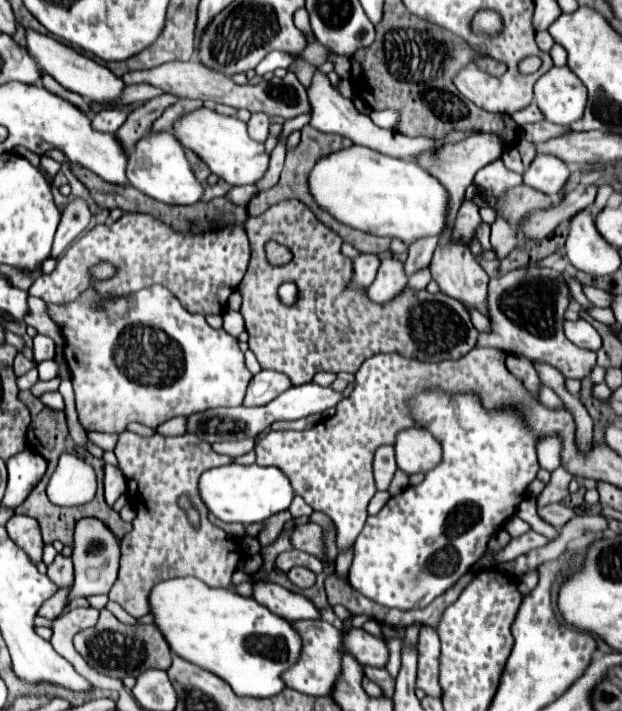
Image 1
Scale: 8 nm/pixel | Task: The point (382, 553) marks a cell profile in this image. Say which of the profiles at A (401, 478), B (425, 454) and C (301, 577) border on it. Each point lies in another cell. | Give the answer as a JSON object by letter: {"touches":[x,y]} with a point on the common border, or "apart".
{"A":{"touches":[401,490]},"B":{"touches":[440,446]},"C":"apart"}

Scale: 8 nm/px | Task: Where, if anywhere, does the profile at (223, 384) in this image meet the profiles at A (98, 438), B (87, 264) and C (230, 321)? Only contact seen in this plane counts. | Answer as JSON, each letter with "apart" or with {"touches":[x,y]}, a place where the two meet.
{"A":{"touches":[102,432]},"B":{"touches":[129,294]},"C":{"touches":[229,334]}}

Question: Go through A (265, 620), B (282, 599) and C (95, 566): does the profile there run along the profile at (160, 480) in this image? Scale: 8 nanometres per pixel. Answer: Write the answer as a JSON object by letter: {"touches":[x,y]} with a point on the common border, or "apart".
{"A":{"touches":[178,577]},"B":"apart","C":{"touches":[118,566]}}

